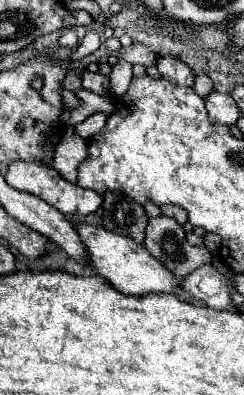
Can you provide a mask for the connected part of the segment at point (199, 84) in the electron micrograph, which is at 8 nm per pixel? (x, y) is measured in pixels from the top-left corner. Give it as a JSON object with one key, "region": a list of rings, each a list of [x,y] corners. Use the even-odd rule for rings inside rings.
{"region":[[[195,76],[195,84],[193,84],[193,90],[197,90],[197,94],[201,96],[201,98],[207,98],[209,94],[211,94],[211,90],[213,90],[213,84],[211,84],[211,80],[209,80],[209,76]]]}

